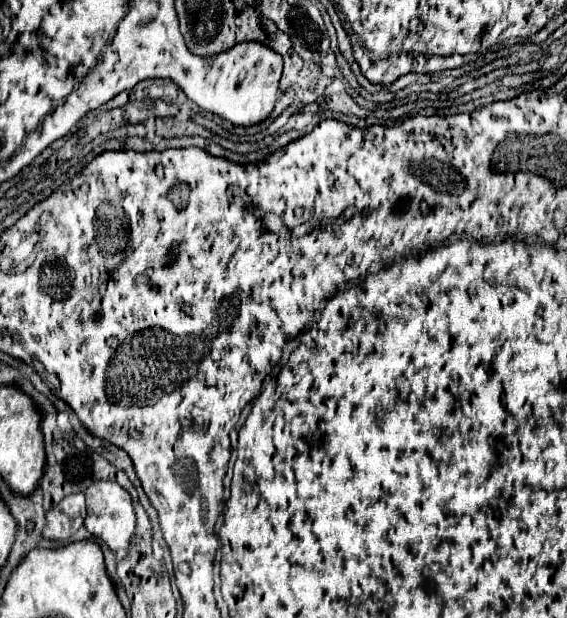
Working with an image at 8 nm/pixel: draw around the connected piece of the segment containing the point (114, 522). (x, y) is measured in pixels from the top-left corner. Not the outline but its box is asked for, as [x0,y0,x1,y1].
[85,480,137,552]

